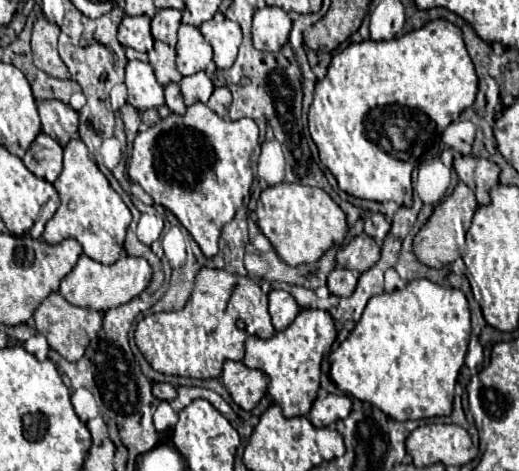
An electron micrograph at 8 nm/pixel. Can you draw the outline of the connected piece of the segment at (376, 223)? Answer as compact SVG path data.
M372 213L366 221L364 221L364 233L370 235L378 245L384 241L384 237L390 231L390 223L386 221L386 217L382 213Z

